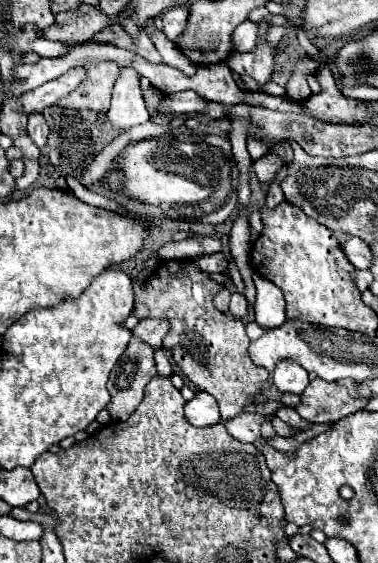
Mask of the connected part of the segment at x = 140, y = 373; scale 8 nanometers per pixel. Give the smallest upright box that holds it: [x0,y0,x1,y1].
[106,335,156,419]

